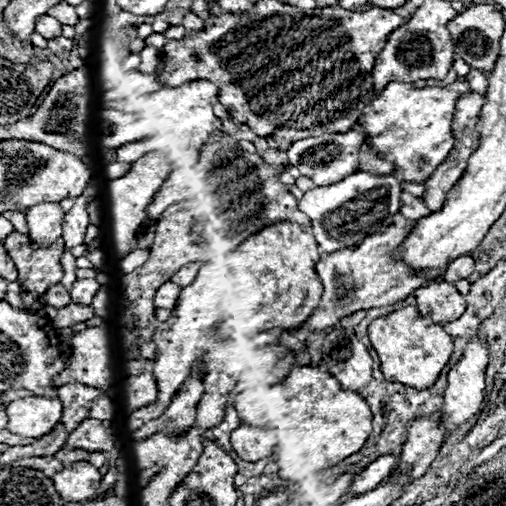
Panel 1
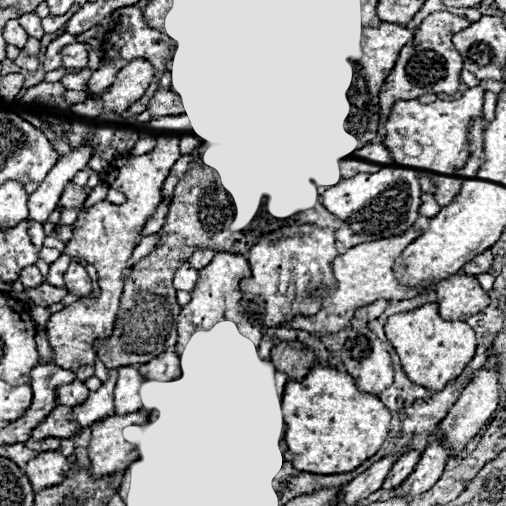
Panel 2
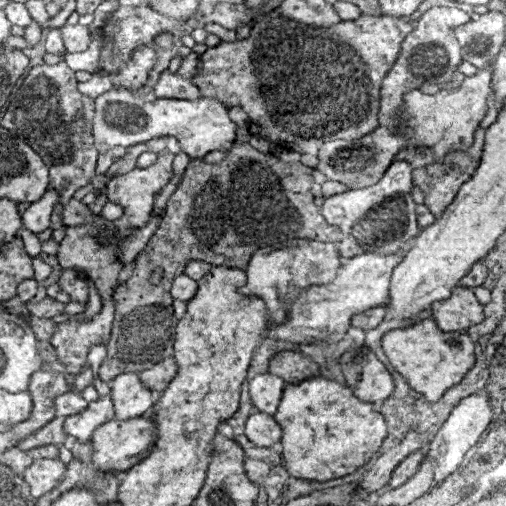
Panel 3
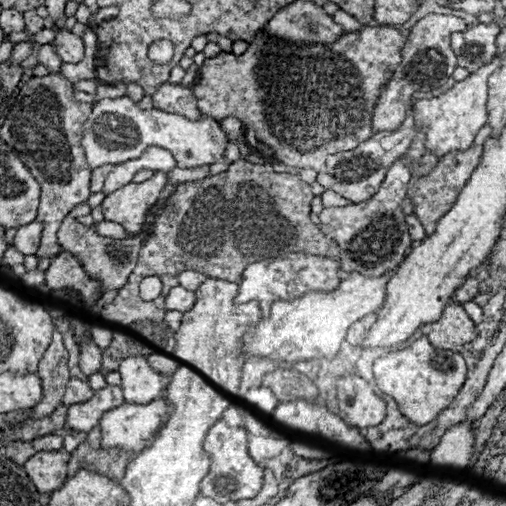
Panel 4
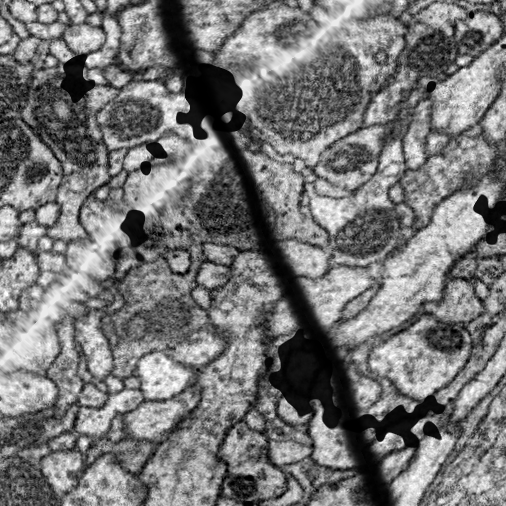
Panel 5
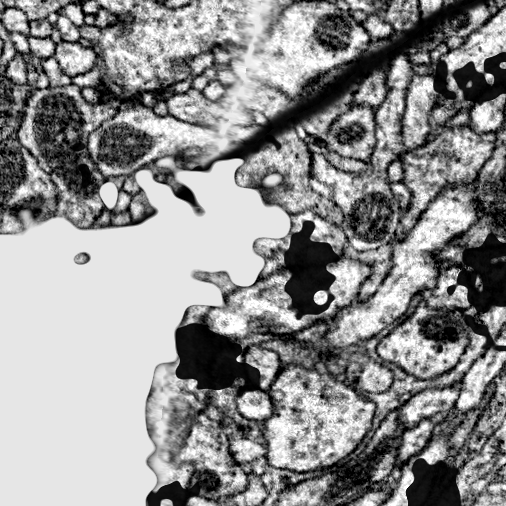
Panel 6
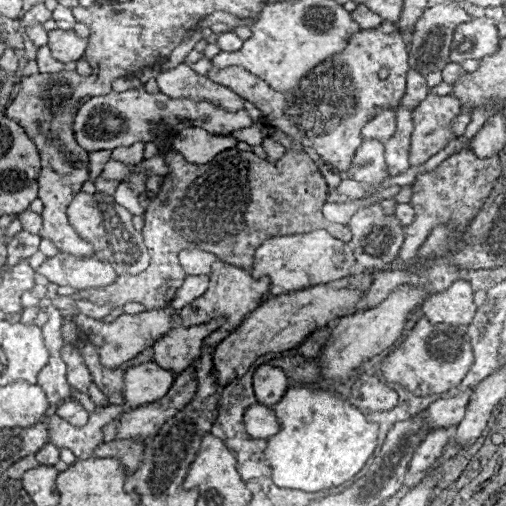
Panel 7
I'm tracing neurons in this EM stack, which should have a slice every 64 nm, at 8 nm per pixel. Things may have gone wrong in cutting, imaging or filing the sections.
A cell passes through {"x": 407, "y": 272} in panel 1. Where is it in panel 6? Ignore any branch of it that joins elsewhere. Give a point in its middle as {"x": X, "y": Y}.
{"x": 277, "y": 307}

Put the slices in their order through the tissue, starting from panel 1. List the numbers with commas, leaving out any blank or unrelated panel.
1, 2, 3, 4, 5, 6, 7

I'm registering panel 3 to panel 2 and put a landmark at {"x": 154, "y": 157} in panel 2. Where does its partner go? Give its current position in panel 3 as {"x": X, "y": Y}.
{"x": 150, "y": 173}

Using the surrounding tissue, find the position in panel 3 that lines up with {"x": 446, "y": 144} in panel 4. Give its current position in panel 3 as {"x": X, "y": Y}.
{"x": 450, "y": 135}

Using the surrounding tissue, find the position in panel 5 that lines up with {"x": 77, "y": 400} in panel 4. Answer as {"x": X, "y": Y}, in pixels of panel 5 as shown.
{"x": 91, "y": 402}

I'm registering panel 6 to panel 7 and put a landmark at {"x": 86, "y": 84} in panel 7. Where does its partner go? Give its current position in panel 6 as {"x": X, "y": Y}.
{"x": 94, "y": 105}

